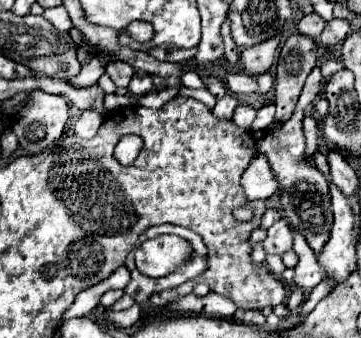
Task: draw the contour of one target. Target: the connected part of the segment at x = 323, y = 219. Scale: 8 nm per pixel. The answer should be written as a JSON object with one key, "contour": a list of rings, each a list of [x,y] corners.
{"contour":[[[298,106],[288,122],[280,126],[280,132],[272,132],[272,136],[264,136],[256,142],[258,152],[262,152],[270,168],[276,176],[276,182],[280,186],[280,202],[282,202],[282,214],[288,218],[290,226],[296,228],[310,244],[314,252],[320,252],[322,246],[328,240],[330,226],[332,226],[332,204],[328,196],[328,180],[322,172],[310,170],[310,162],[304,158],[304,134],[302,134],[302,106]]]}

